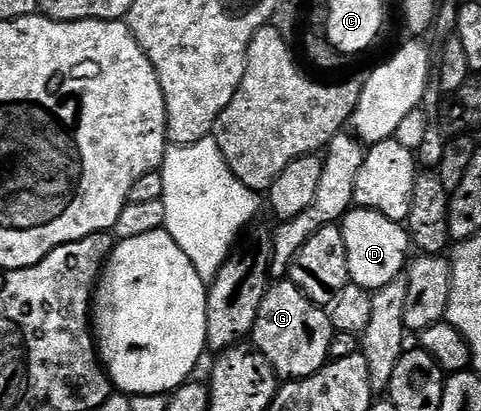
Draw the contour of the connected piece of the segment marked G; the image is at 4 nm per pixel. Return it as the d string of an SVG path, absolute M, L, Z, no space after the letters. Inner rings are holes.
M278 280L267 289L260 312L256 312L252 346L266 357L279 379L297 380L320 373L330 358L334 336L329 313L308 300L294 282Z

